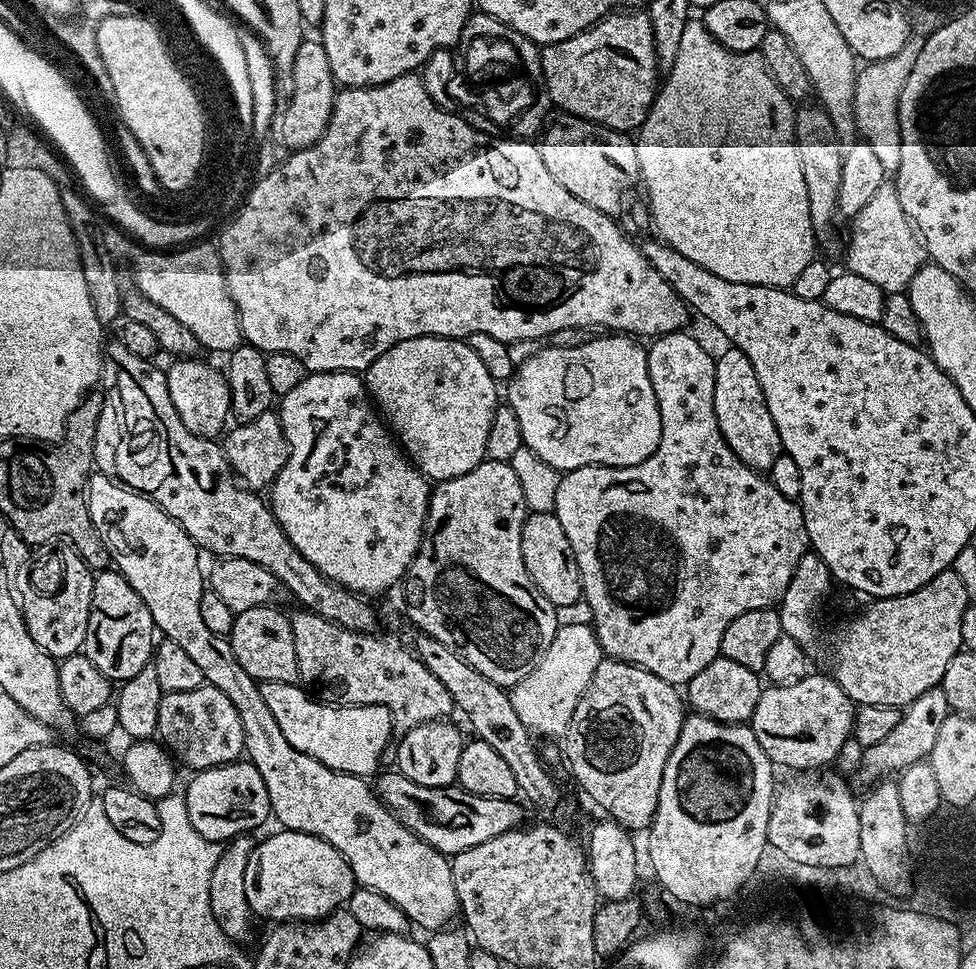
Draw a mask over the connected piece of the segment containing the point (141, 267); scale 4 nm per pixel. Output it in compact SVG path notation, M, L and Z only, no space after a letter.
M184 246L179 250L148 250L136 264L135 287L139 289L150 302L161 307L167 313L178 318L178 322L186 326L191 334L200 340L201 349L227 354L235 350L242 342L240 322L234 302L228 293L224 281L224 265L220 263L220 253L215 247L194 248L198 246Z

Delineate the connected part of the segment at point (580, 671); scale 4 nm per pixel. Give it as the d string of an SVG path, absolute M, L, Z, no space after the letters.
M572 622L559 625L550 649L538 666L511 687L509 695L520 721L535 735L563 737L568 719L580 701L586 686L604 658L595 629L589 623Z

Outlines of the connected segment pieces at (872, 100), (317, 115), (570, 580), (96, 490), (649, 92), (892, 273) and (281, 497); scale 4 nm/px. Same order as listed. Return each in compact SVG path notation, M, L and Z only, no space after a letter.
M909 35L902 49L890 58L869 61L856 75L855 82L855 122L857 133L874 147L874 154L881 159L885 173L894 174L901 165L900 123L897 121L898 102L902 87L910 76L919 54L922 52L925 37Z
M306 38L302 46L298 46L298 58L294 60L294 94L284 116L280 144L288 150L295 150L318 143L328 129L337 91L338 85L332 77L323 44L319 39Z
M555 511L529 512L524 517L522 562L526 562L526 574L530 574L534 586L542 590L542 598L546 598L558 610L581 603L584 591L578 562L574 558L574 546L570 546L570 538L566 538L566 530L562 530L562 522L558 522Z
M93 474L88 478L86 499L88 513L93 526L96 527L96 535L106 546L115 571L123 574L126 582L134 586L138 598L146 602L146 610L150 610L153 625L159 631L161 628L167 639L178 642L182 651L198 665L198 670L202 670L205 681L222 690L226 698L234 702L234 710L238 710L242 718L244 752L258 770L258 774L262 774L262 782L266 782L266 794L270 794L272 816L280 823L277 825L290 832L305 832L330 842L330 846L334 846L334 850L338 850L342 858L346 858L357 885L377 891L390 902L396 903L413 925L421 924L422 927L428 928L427 930L440 930L451 925L452 915L455 917L458 912L451 859L414 835L388 807L381 804L373 785L365 777L330 770L330 766L318 762L310 754L294 750L294 746L290 746L290 742L282 738L282 730L278 730L274 714L270 714L266 701L262 699L260 684L253 680L250 674L246 674L238 658L234 658L231 639L213 634L202 623L202 594L206 590L206 581L198 572L198 545L186 534L179 522L170 518L164 513L164 509L152 501L151 496L133 492L111 475L108 476Z
M613 10L596 24L591 24L585 32L574 34L562 42L543 45L540 49L540 67L544 75L544 86L549 101L561 109L561 113L579 116L602 128L612 128L625 134L639 129L643 124L658 91L658 69L654 30L650 18L644 10Z
M885 180L882 186L878 186L877 193L852 218L851 224L846 252L847 269L874 282L885 293L905 291L914 274L927 261L927 252L919 233L902 210L895 183Z
M314 372L305 375L302 382L298 382L298 386L294 386L294 390L290 390L290 394L279 397L278 400L278 415L282 422L282 430L284 437L288 443L288 457L286 458L286 466L282 466L280 473L276 475L276 479L270 485L270 493L272 492L272 500L270 496L270 507L272 513L276 516L276 521L282 526L282 530L286 534L286 538L290 538L290 542L298 550L298 554L302 554L302 558L306 558L306 562L310 562L310 566L314 566L324 577L332 580L340 585L341 588L348 588L349 591L357 594L368 594L364 592L384 592L387 588L392 588L401 583L404 578L404 573L407 572L410 562L414 558L414 554L420 549L420 540L424 537L424 519L428 517L428 497L430 495L430 481L415 463L409 461L407 455L402 451L399 443L394 439L393 433L390 431L389 425L382 419L381 413L374 407L374 401L368 394L368 387L364 385L363 379L354 372Z

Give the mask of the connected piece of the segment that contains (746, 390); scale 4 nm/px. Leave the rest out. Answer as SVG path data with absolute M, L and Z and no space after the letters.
M728 346L725 349L721 356L715 357L716 369L712 383L714 414L718 418L720 432L730 450L734 450L743 464L757 470L771 469L772 463L782 455L778 426L774 426L774 418L770 418L758 374L754 374L750 358L746 358L746 354L737 348Z

